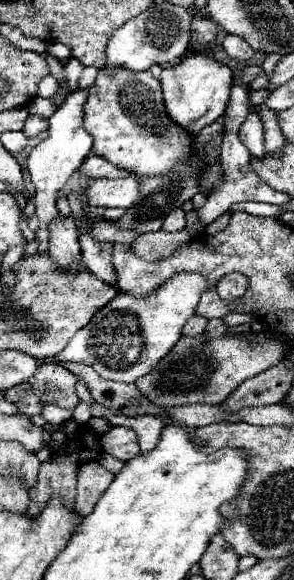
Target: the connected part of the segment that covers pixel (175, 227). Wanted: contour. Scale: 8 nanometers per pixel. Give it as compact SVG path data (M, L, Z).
M174 209L170 215L166 215L164 223L162 223L162 231L182 231L186 227L186 217L184 217L184 211L182 209Z

